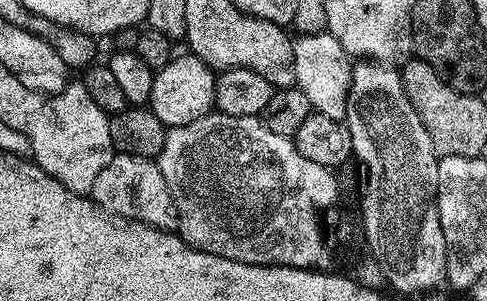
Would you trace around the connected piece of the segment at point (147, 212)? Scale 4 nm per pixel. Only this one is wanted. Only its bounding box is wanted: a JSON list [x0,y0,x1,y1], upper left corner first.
[91,153,177,230]

